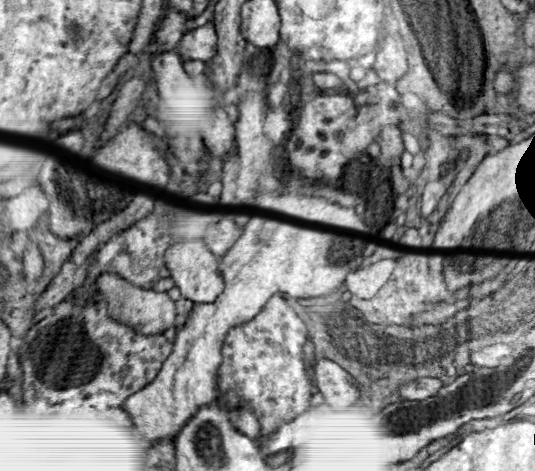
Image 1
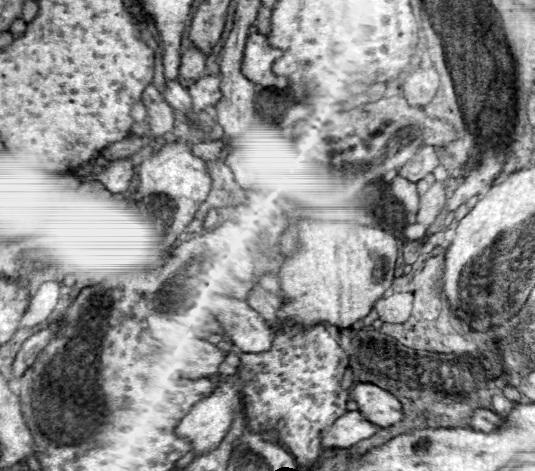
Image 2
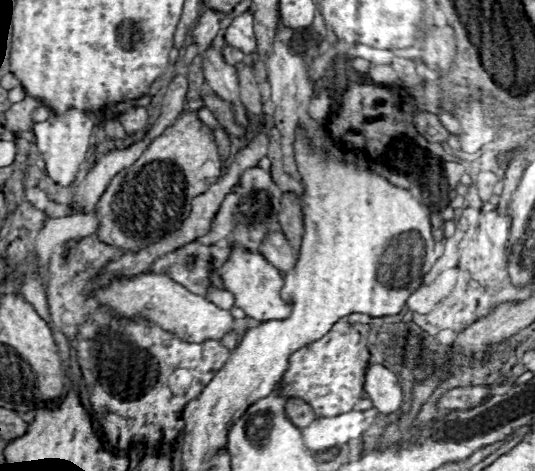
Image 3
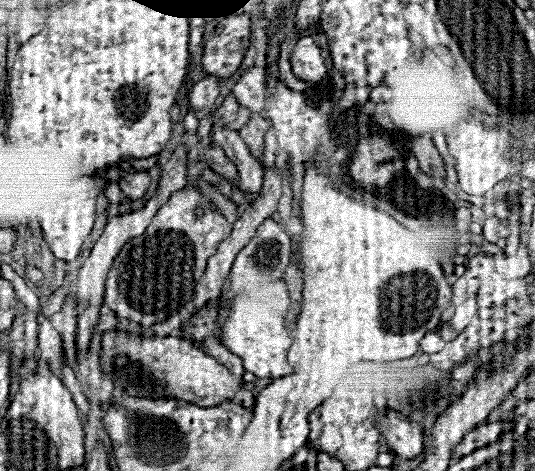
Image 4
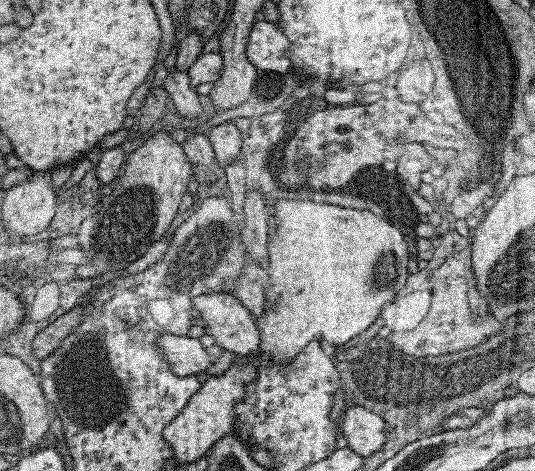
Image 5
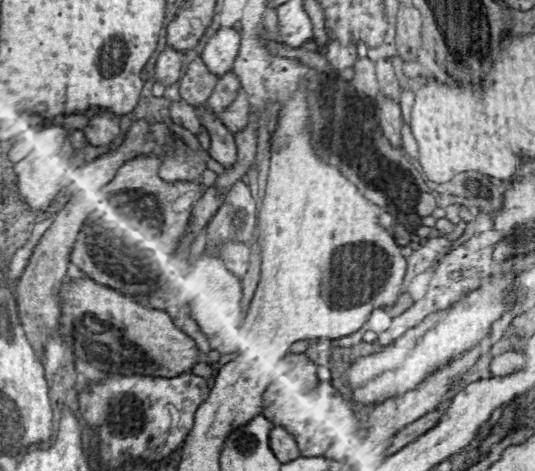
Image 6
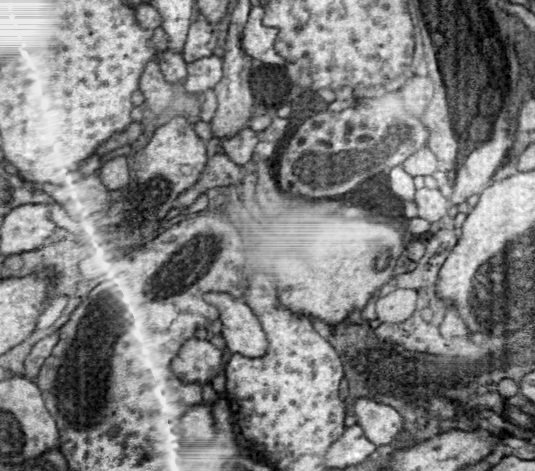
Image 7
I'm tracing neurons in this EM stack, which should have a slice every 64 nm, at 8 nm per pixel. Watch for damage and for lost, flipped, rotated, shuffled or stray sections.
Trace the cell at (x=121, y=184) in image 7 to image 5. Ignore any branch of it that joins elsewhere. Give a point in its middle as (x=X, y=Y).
(x=107, y=171)

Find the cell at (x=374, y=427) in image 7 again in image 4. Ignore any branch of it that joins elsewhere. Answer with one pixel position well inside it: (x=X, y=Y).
(x=405, y=436)

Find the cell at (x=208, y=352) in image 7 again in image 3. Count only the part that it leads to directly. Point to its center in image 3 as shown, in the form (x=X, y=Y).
(x=149, y=294)

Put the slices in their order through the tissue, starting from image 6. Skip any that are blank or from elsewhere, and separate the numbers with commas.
6, 4, 3, 1, 5, 2, 7

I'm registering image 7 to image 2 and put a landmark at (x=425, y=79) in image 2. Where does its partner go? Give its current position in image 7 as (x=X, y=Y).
(x=421, y=78)

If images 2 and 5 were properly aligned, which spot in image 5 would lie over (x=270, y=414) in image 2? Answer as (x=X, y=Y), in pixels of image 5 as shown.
(x=256, y=436)

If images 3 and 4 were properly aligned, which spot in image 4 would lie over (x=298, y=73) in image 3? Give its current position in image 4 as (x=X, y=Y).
(x=309, y=130)

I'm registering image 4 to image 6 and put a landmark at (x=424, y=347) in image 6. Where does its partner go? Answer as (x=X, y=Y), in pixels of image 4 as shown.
(x=475, y=370)

